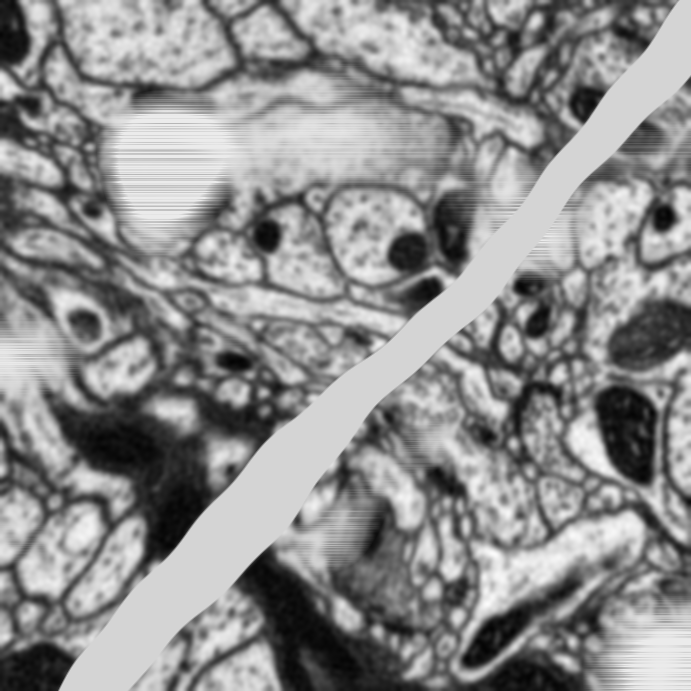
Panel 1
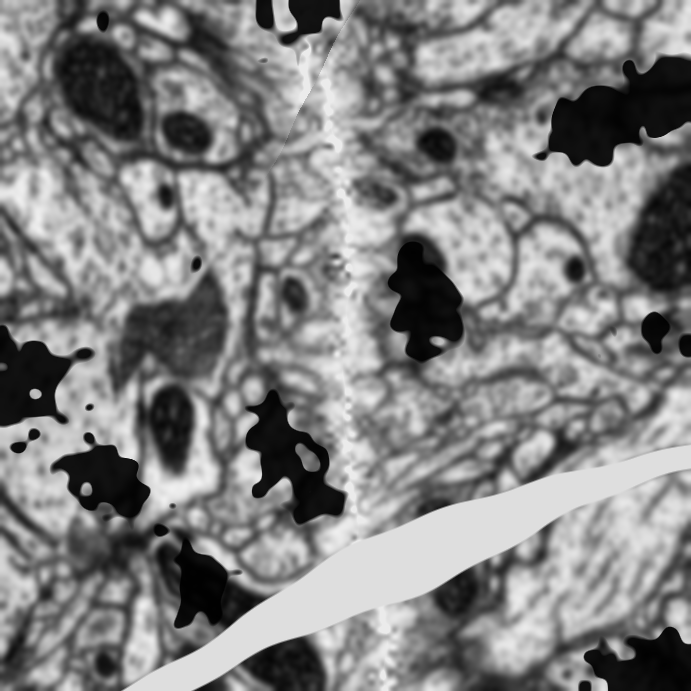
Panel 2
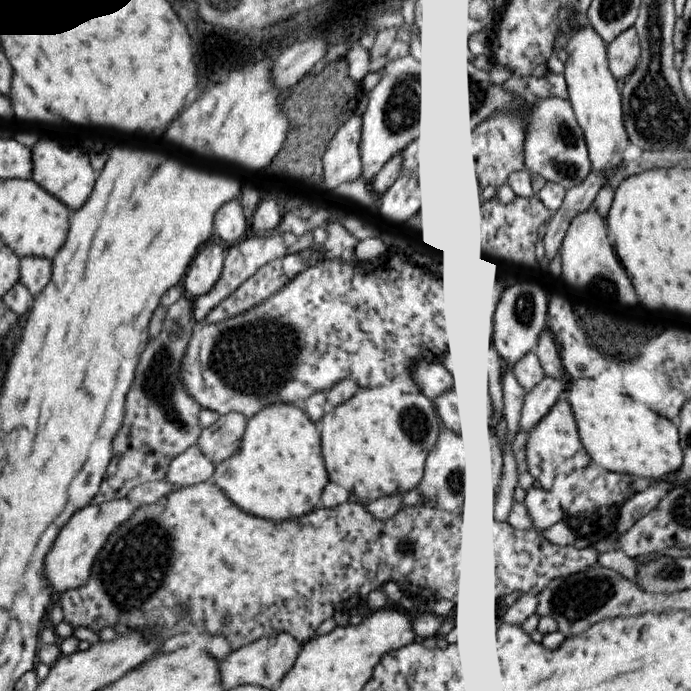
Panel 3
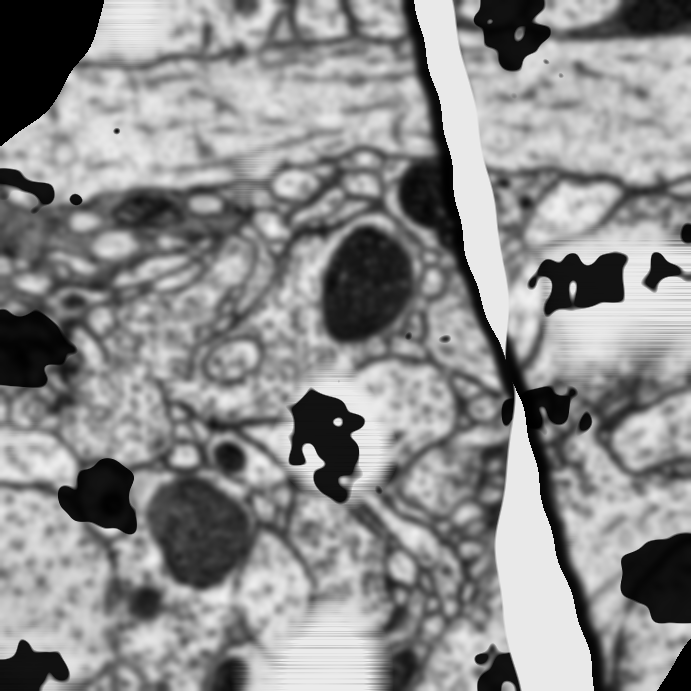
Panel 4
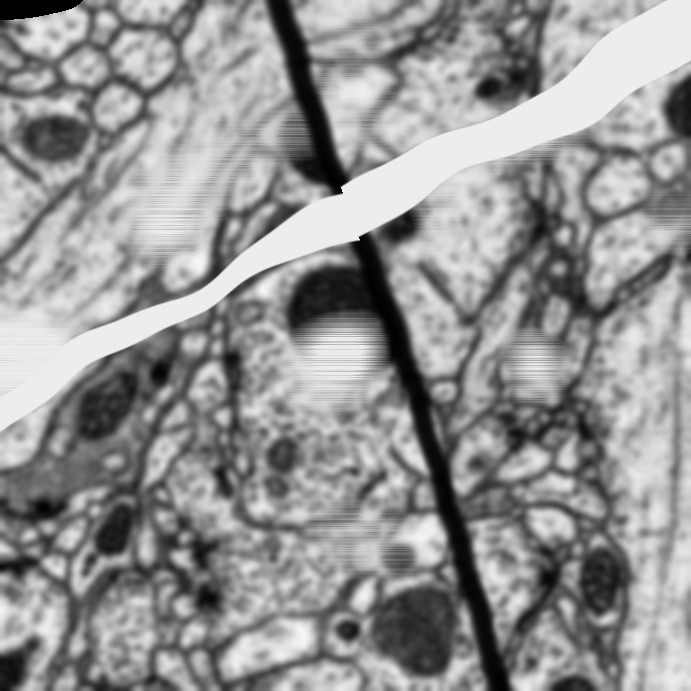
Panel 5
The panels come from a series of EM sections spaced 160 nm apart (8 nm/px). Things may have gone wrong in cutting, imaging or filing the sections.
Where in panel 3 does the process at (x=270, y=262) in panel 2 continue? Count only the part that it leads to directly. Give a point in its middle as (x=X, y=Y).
(x=547, y=393)

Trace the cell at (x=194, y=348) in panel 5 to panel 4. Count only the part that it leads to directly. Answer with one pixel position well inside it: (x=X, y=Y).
(x=272, y=225)

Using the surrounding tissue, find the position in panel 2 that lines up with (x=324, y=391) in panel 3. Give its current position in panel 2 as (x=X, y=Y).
(x=486, y=307)

